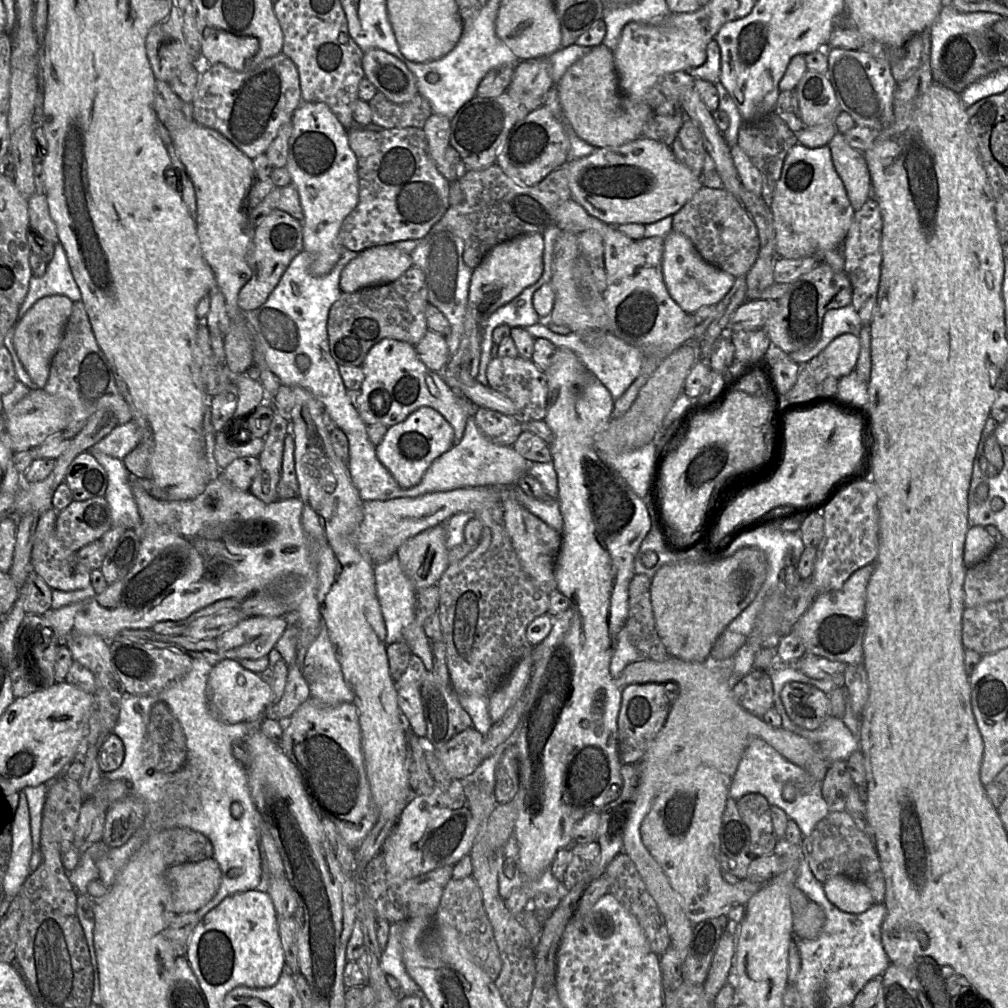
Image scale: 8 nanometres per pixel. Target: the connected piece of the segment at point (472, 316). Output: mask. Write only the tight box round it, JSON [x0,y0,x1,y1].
[441,233,544,382]

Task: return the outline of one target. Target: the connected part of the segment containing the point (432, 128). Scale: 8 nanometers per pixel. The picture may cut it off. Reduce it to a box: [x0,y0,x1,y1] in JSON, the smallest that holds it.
[423,113,457,182]

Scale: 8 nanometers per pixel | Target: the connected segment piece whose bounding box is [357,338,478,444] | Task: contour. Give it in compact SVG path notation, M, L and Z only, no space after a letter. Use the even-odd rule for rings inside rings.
M383 339L367 353L363 364L364 380L358 400L358 414L369 426L382 424L387 427L404 421L420 407L430 407L438 411L452 426L454 444L464 435L467 420L474 416L476 407L451 389L443 380L442 374L429 370L417 356L414 345L395 339Z

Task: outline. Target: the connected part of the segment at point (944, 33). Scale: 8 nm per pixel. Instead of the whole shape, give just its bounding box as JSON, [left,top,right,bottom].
[929,4,1003,56]

